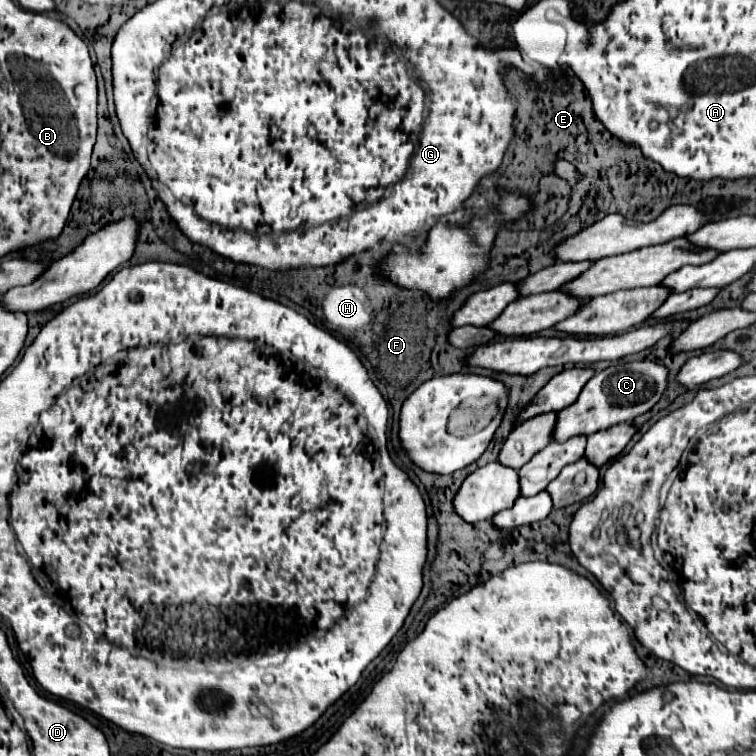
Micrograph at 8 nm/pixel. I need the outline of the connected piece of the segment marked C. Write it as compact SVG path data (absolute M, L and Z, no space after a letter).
M632 361L618 363L600 373L596 373L582 389L574 405L562 409L556 417L552 431L552 441L564 443L576 435L592 435L596 431L608 429L618 423L632 423L638 415L652 409L652 405L662 397L666 389L666 367L654 361Z

